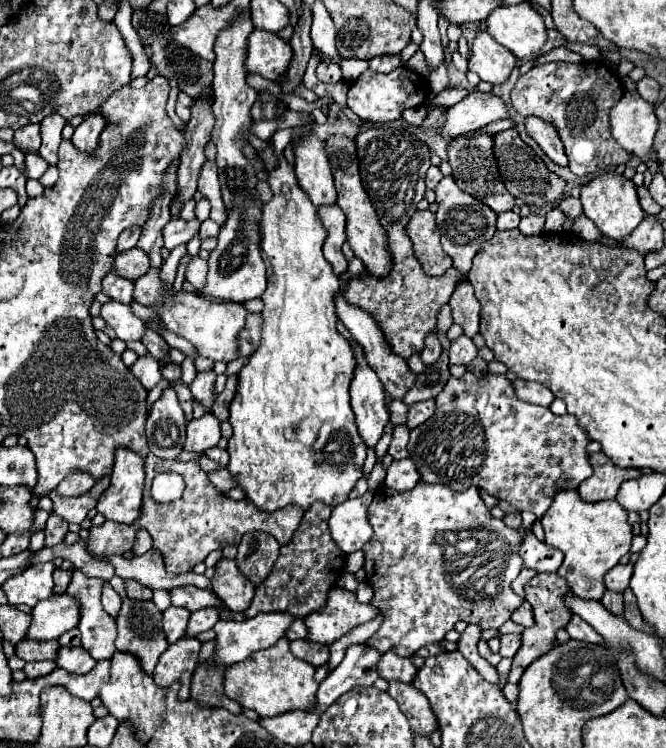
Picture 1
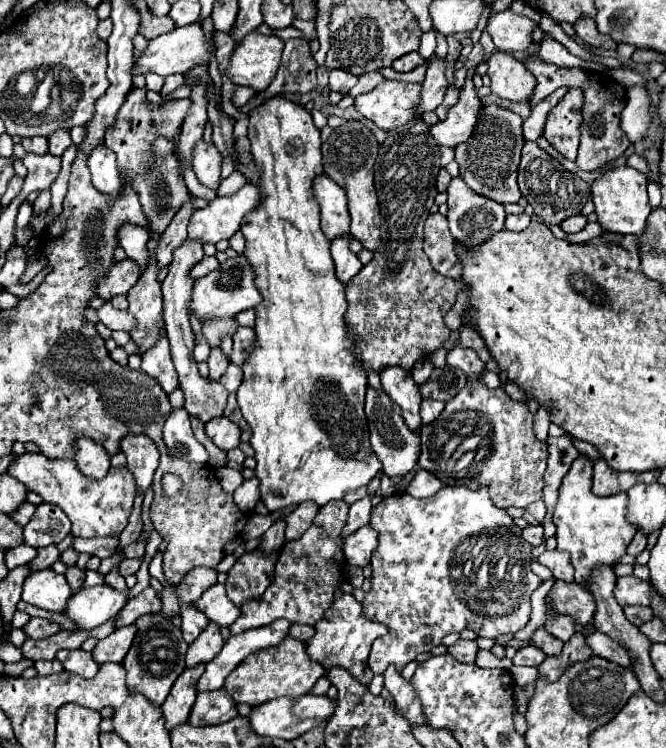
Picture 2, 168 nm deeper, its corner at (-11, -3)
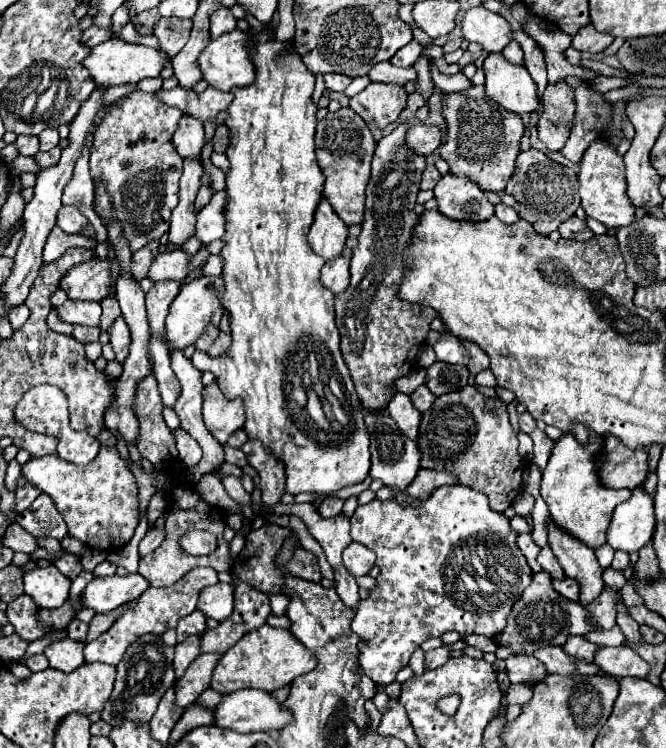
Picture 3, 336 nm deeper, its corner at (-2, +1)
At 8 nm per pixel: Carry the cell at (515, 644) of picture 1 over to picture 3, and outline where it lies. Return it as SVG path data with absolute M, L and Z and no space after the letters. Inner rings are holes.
M516 653L506 659L506 673L512 683L524 683L528 679L542 681L546 677L546 667L534 655Z

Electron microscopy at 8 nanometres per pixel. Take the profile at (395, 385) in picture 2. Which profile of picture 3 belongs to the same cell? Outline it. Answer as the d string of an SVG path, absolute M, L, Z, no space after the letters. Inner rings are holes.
M400 391L394 393L392 399L390 399L390 403L388 403L388 407L386 407L386 411L392 415L392 419L396 421L396 425L400 427L400 431L406 437L410 437L410 439L416 441L420 413L418 413L418 409L414 409L410 397L404 395L404 393L400 393Z

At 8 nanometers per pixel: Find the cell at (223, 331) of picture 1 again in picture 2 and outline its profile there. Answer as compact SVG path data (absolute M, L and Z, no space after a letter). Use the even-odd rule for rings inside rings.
M229 317L229 319L211 319L211 321L203 323L203 335L207 337L211 347L219 347L221 345L221 337L225 333L233 335L235 329L237 329L237 321L233 317Z

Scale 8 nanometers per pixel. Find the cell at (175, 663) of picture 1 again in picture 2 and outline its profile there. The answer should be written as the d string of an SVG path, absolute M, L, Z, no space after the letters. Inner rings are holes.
M197 665L195 669L185 669L185 673L179 677L179 681L175 681L169 697L161 705L167 731L175 729L177 725L181 725L189 719L191 707L197 697L195 685L197 685L199 677L203 675L203 671L205 671L205 665Z

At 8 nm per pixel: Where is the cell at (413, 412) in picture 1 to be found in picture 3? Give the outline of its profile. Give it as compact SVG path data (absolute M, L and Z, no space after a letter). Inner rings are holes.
M420 385L420 387L410 395L410 399L412 399L414 407L416 407L420 413L424 413L426 409L430 409L430 405L434 403L436 397L426 389L426 385Z

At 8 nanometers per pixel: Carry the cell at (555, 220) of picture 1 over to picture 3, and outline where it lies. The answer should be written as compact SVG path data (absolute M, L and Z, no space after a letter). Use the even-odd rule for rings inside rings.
M576 215L570 217L568 221L564 221L564 223L558 227L558 231L560 231L560 235L562 235L564 239L578 239L578 241L586 241L586 239L590 239L590 237L594 235L594 233L588 229L586 221L578 219Z

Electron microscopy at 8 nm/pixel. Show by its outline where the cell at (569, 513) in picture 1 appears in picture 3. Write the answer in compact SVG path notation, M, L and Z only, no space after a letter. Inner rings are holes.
M568 433L556 441L548 467L542 473L542 499L546 501L556 527L586 543L590 549L598 549L606 543L606 531L610 527L614 507L630 497L630 489L602 489L602 485L598 485L594 457L602 447L602 437L594 437L594 433L590 433L590 437L590 445L586 447Z

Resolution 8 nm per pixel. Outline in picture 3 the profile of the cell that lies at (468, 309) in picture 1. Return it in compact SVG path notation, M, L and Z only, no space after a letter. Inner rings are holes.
M462 341L462 345L466 347L466 351L470 353L470 363L468 363L468 371L470 373L480 373L484 369L490 367L490 361L488 361L488 355L476 345L476 343L470 343L470 341Z

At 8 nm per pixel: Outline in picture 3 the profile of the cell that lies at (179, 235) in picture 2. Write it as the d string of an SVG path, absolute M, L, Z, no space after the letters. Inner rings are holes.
M152 241L150 245L144 245L142 249L138 249L134 253L134 269L132 269L132 273L134 273L136 281L140 281L142 277L148 275L148 269L150 269L152 261L156 259L156 255L160 255L160 245L162 245L160 241Z

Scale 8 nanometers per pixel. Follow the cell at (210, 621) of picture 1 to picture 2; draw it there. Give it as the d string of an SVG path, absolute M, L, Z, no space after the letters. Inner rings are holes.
M209 623L209 627L189 645L187 649L187 667L195 667L199 663L209 663L223 647L223 637L219 633L219 625Z

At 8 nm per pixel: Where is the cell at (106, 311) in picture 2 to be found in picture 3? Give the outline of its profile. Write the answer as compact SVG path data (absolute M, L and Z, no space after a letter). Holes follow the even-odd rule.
M66 301L58 307L58 315L62 321L68 321L72 325L100 325L100 303L94 301Z

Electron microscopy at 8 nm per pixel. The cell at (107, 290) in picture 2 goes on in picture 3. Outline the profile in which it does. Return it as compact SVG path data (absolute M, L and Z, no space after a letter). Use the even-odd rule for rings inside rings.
M90 259L86 263L76 265L62 277L62 289L68 293L70 299L84 299L84 301L102 301L110 295L112 285L112 263L108 259Z

